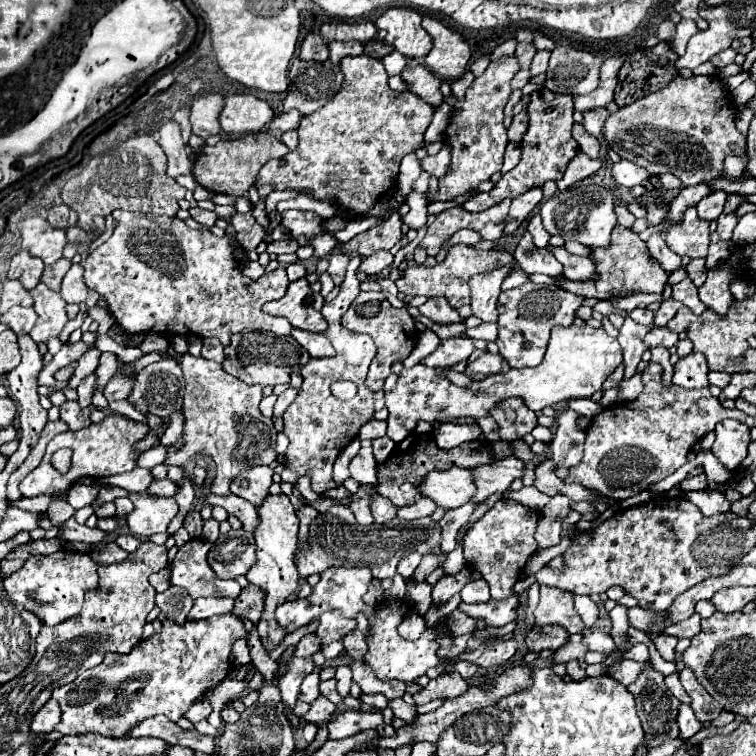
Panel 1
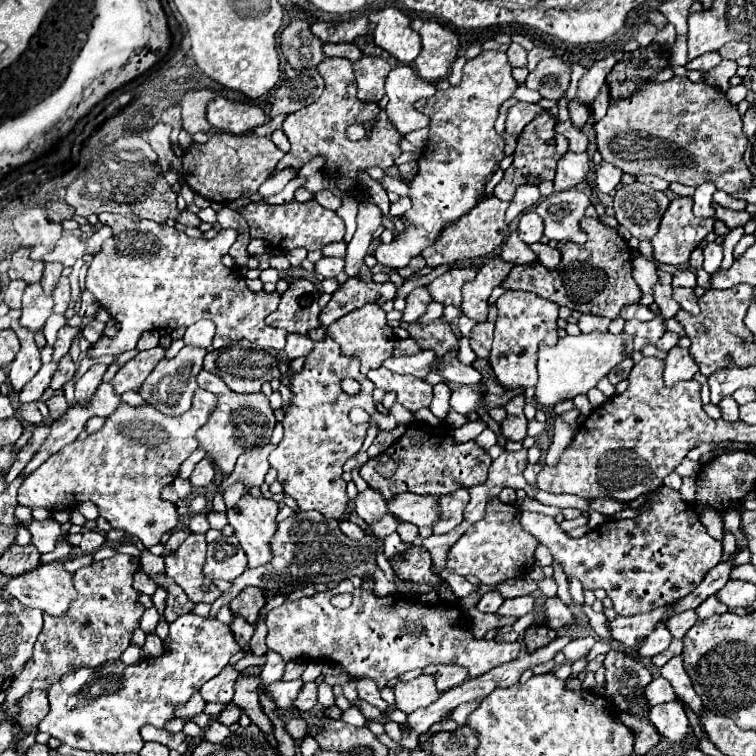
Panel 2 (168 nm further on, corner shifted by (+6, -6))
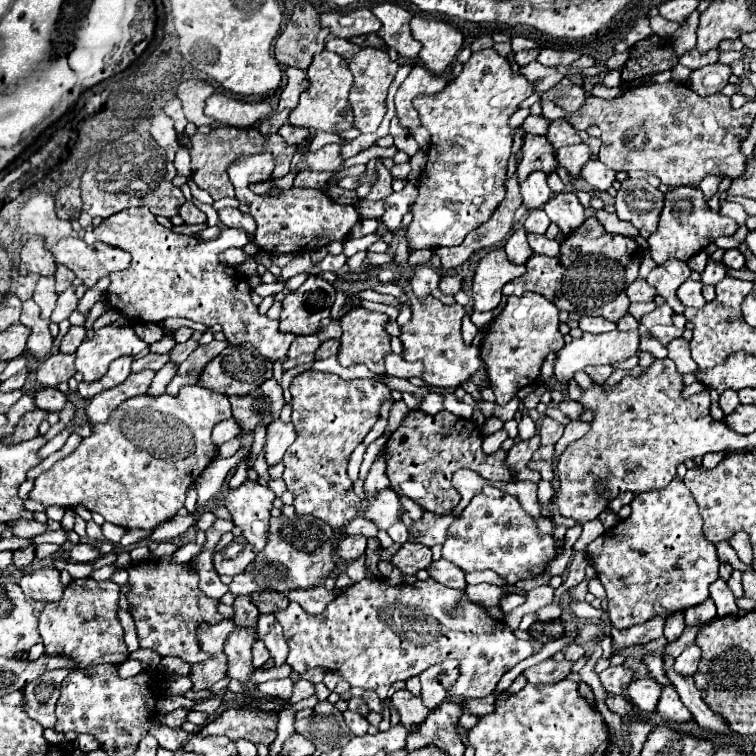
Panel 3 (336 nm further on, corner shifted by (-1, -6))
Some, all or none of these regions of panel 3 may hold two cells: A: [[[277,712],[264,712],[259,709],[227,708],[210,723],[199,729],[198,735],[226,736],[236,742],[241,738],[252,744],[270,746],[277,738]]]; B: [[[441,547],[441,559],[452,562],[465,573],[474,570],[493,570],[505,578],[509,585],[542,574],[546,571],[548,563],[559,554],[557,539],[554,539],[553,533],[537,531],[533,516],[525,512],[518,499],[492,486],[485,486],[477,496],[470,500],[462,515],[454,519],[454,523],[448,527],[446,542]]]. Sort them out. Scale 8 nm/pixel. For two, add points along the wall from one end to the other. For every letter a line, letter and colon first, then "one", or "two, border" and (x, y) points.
A: one
B: one

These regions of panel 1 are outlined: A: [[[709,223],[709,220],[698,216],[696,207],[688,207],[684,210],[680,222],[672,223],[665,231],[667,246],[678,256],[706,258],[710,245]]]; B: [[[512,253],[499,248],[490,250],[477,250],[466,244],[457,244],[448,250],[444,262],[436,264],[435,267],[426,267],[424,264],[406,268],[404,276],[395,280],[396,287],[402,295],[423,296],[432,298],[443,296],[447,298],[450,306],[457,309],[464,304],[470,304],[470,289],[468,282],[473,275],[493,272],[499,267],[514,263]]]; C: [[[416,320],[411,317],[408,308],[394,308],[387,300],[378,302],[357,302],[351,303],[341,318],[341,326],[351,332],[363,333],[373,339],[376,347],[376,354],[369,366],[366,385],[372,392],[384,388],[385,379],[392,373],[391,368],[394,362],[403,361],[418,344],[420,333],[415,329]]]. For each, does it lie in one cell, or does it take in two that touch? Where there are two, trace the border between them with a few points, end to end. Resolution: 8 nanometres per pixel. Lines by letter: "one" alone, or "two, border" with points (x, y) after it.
A: one
B: one
C: one

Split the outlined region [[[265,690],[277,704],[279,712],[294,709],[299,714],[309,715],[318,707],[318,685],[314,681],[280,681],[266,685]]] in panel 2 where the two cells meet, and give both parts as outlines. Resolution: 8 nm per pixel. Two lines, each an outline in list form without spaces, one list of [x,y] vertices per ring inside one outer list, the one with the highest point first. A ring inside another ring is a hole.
[[[293,680],[287,682],[277,682],[275,684],[269,684],[265,686],[265,690],[268,692],[270,698],[273,698],[275,704],[279,709],[279,712],[294,709],[295,700],[297,700],[298,693],[301,693],[302,685],[306,682],[303,680]]]
[[[307,682],[302,685],[301,693],[295,700],[294,710],[299,714],[309,715],[318,707],[318,685],[317,682]]]

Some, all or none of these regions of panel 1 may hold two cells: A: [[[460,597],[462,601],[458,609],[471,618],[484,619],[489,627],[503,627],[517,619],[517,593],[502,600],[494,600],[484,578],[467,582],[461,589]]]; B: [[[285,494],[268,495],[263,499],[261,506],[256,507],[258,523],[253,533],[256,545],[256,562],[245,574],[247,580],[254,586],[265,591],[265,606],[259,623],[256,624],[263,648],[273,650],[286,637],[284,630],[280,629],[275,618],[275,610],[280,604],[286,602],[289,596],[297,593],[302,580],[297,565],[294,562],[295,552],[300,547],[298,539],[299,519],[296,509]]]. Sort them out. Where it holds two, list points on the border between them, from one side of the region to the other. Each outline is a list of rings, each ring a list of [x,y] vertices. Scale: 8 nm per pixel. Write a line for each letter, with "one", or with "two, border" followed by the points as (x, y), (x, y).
A: two, border (491, 599), (479, 602), (462, 601)
B: one

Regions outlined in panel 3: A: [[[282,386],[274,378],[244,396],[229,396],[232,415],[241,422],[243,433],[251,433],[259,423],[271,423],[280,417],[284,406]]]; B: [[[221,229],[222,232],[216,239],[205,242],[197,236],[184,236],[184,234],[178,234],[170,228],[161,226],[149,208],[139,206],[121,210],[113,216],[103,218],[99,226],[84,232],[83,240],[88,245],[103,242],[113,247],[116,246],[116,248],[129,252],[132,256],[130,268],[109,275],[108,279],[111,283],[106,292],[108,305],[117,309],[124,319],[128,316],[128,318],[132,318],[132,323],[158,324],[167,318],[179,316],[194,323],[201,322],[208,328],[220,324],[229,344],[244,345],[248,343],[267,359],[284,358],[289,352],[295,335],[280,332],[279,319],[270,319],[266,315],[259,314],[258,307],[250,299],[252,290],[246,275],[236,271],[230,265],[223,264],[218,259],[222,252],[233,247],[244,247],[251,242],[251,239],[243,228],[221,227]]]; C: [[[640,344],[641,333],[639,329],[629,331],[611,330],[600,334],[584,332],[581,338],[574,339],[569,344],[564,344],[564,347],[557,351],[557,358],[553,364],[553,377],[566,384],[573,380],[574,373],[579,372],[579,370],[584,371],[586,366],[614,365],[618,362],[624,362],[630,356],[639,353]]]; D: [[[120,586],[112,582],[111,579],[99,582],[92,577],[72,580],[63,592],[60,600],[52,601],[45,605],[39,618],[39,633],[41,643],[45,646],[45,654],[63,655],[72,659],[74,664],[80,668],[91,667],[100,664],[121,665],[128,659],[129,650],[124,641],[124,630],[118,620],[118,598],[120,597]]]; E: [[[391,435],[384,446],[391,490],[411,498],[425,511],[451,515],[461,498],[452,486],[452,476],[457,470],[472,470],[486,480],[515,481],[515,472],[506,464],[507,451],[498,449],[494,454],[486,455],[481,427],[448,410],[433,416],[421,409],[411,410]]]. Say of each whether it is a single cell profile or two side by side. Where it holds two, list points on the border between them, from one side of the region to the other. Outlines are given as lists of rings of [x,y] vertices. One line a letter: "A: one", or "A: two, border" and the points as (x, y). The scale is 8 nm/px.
A: one
B: one
C: one
D: one
E: one

